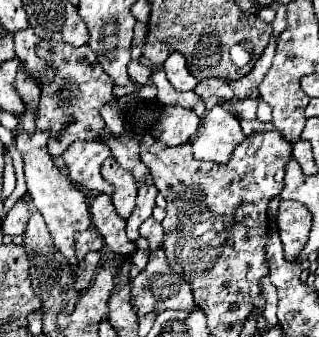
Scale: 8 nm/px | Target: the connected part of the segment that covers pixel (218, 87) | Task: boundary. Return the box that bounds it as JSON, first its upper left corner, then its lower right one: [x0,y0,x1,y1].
[196,79,234,103]

